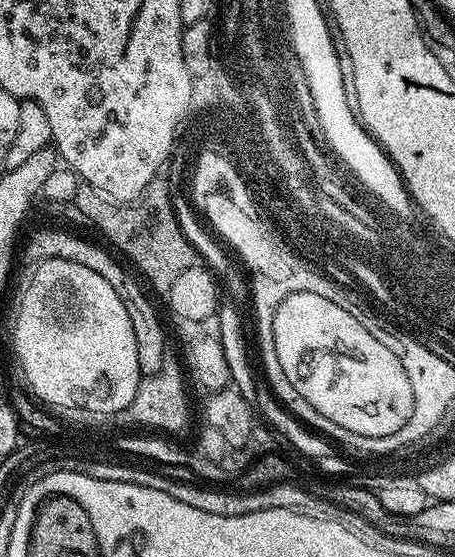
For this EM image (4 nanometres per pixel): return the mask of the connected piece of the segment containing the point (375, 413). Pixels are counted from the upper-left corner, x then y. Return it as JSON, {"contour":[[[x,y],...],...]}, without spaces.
{"contour":[[[300,293],[287,296],[276,308],[272,336],[284,375],[308,404],[328,420],[364,435],[373,434],[379,423],[388,432],[404,420],[409,387],[396,354],[371,338],[350,314],[330,306],[330,301]]]}

